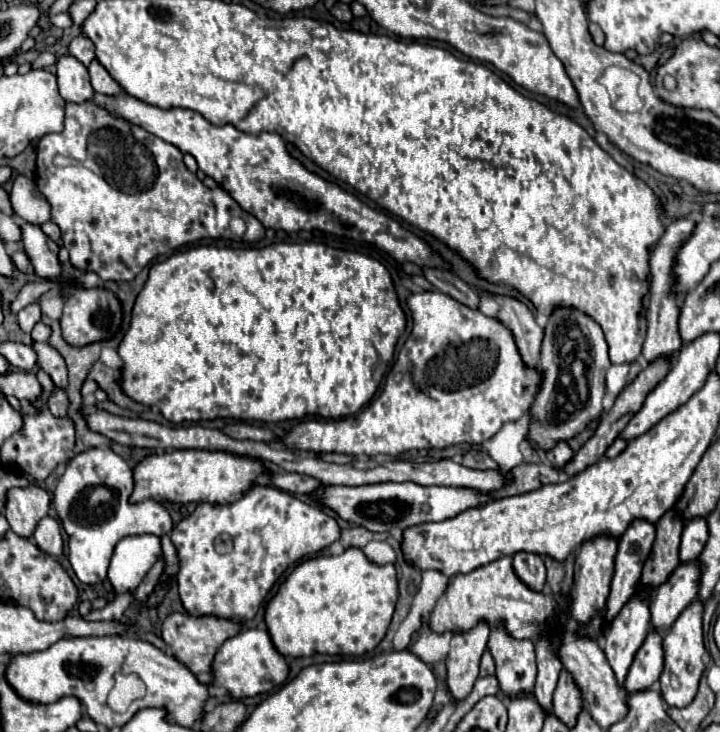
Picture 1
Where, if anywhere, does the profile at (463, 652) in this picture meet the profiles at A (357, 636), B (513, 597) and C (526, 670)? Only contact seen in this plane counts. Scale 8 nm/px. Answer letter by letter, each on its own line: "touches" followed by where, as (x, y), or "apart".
A: apart
B: touches (473, 626)
C: touches (488, 637)

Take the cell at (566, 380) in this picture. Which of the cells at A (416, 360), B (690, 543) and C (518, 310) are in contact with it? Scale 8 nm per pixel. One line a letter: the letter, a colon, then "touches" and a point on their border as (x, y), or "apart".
A: touches (537, 389)
B: apart
C: touches (540, 347)

